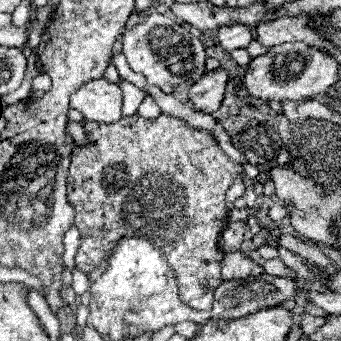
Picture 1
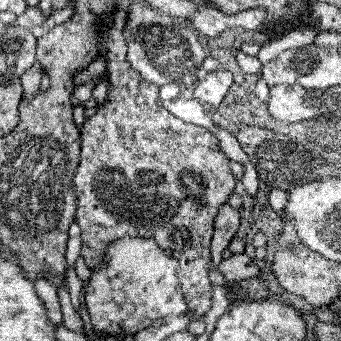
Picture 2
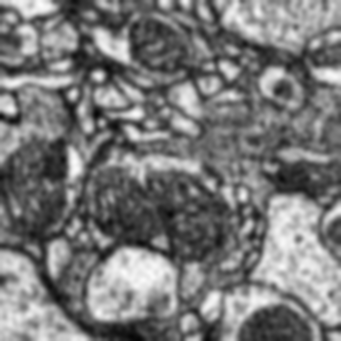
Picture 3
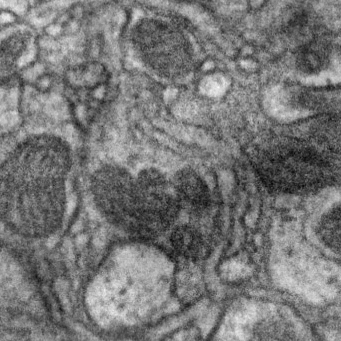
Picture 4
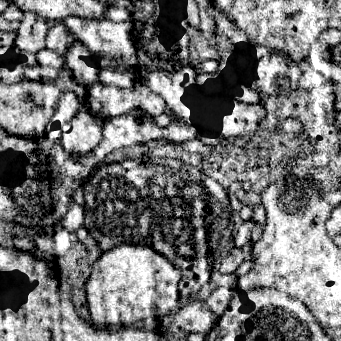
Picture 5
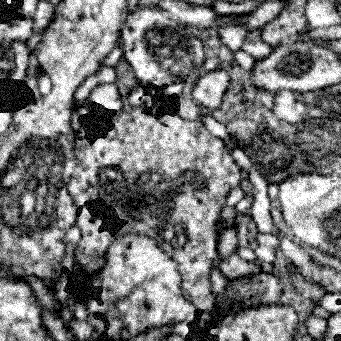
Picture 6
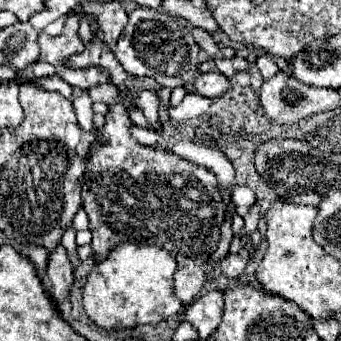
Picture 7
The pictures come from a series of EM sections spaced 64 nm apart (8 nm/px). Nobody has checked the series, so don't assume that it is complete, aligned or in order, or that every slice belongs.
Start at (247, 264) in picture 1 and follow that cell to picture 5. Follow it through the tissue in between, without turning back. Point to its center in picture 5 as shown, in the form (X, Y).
(231, 263)

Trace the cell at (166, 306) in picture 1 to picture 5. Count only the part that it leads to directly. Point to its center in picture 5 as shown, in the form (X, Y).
(130, 283)

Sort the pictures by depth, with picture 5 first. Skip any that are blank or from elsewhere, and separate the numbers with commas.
5, 3, 7, 4, 2, 6, 1

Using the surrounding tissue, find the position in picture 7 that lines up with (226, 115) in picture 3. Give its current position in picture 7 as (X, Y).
(226, 115)

